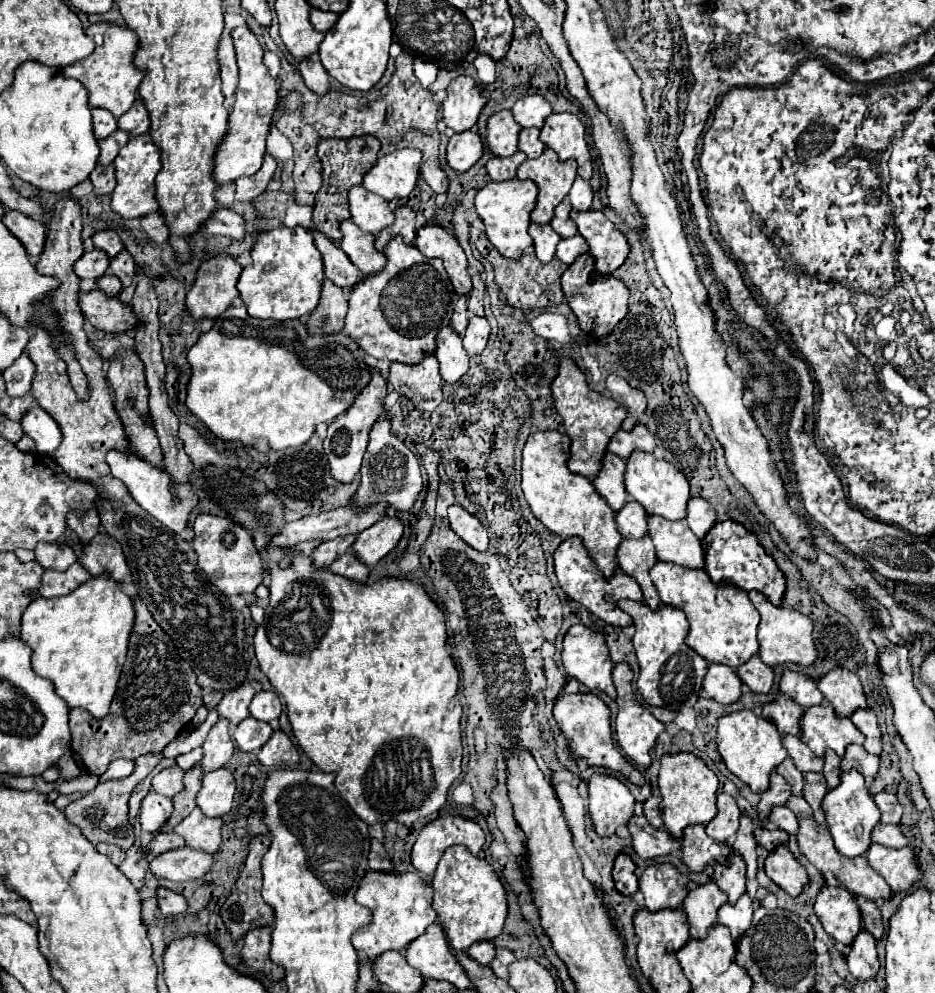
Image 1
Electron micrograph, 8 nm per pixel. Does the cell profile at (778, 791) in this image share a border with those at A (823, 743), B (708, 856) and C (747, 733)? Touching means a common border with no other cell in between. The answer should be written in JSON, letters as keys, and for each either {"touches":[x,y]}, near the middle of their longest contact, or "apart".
{"A":"apart","B":"apart","C":{"touches":[769,783]}}

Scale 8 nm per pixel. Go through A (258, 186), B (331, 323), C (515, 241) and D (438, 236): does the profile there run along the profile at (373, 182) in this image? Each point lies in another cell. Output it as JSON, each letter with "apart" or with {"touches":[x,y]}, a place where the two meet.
{"A":"apart","B":"apart","C":"apart","D":"apart"}

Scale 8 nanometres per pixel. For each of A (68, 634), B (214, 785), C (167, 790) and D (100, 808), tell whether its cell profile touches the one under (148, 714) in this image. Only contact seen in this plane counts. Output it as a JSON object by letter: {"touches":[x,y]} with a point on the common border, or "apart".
{"A":{"touches":[120,672]},"B":"apart","C":"apart","D":{"touches":[147,753]}}

